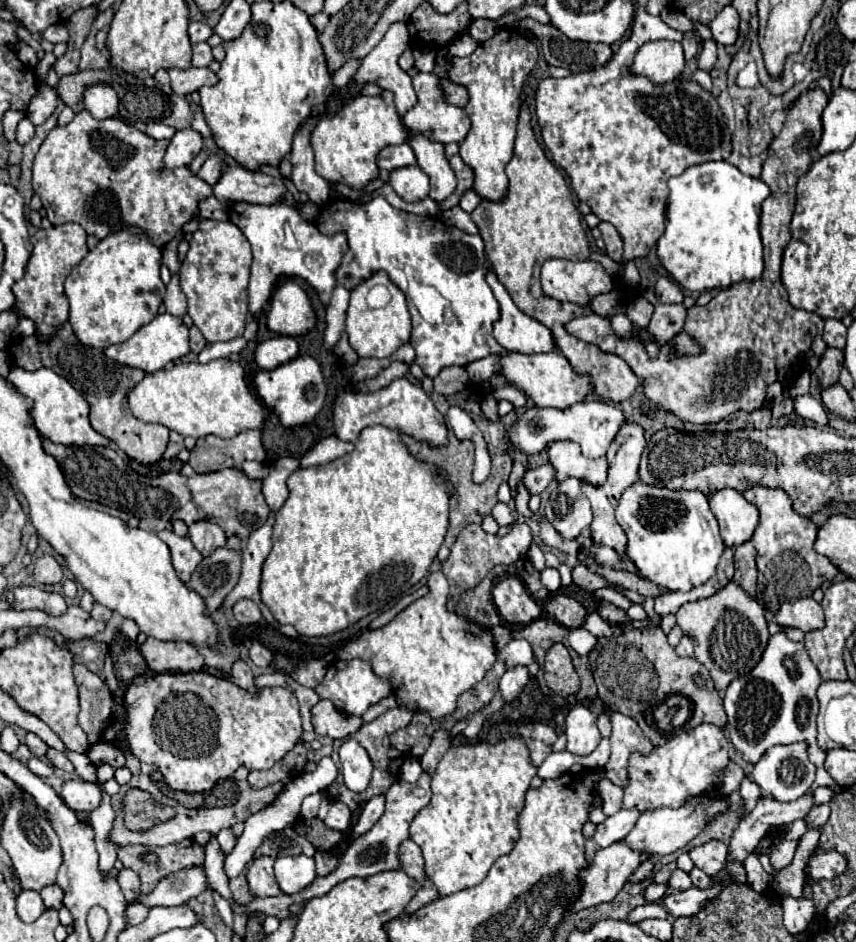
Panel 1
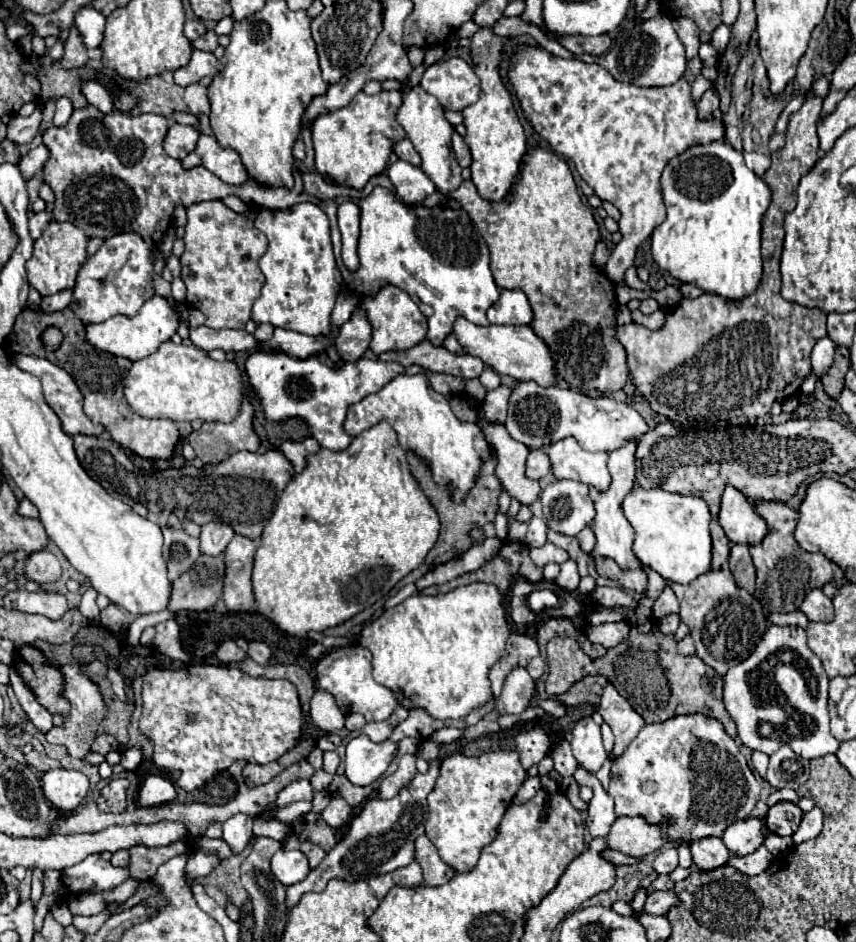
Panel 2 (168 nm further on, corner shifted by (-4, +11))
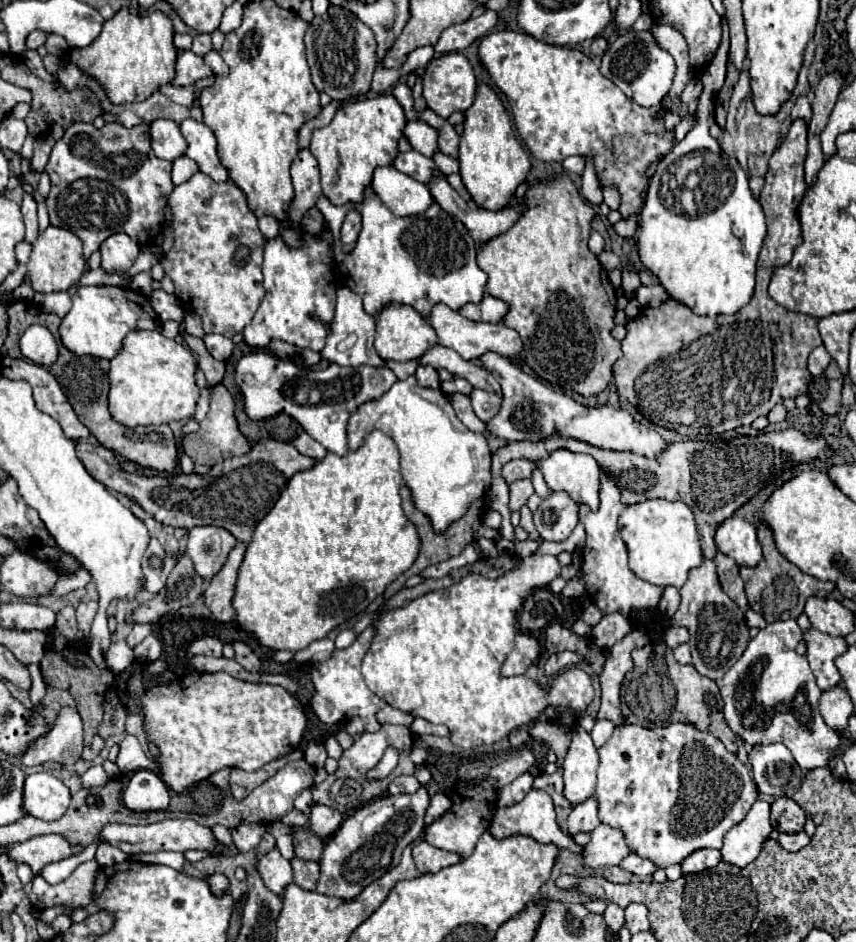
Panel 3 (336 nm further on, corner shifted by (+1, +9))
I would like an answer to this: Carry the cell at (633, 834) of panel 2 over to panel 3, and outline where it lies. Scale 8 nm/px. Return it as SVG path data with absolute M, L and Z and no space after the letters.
M600 824L594 832L590 832L590 842L582 850L582 860L588 868L604 868L616 866L624 856L630 854L630 848L624 842L620 830L610 828L608 824Z

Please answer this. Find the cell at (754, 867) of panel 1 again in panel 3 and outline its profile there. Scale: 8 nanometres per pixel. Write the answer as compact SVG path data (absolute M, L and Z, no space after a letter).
M756 800L748 816L726 832L724 846L720 850L722 860L738 868L748 866L760 854L762 844L770 832L770 804Z

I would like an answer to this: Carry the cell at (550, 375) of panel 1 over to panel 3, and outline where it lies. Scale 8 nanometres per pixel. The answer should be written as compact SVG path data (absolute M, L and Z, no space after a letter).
M436 304L430 310L430 316L424 316L424 320L434 328L434 332L438 334L438 344L456 350L464 360L476 360L480 358L484 352L492 350L498 352L502 356L506 356L508 360L520 360L520 352L522 352L522 340L518 336L518 332L514 332L512 328L506 328L504 324L486 324L486 322L472 322L464 316L460 316L458 312L454 312L452 308L448 308L446 304Z

